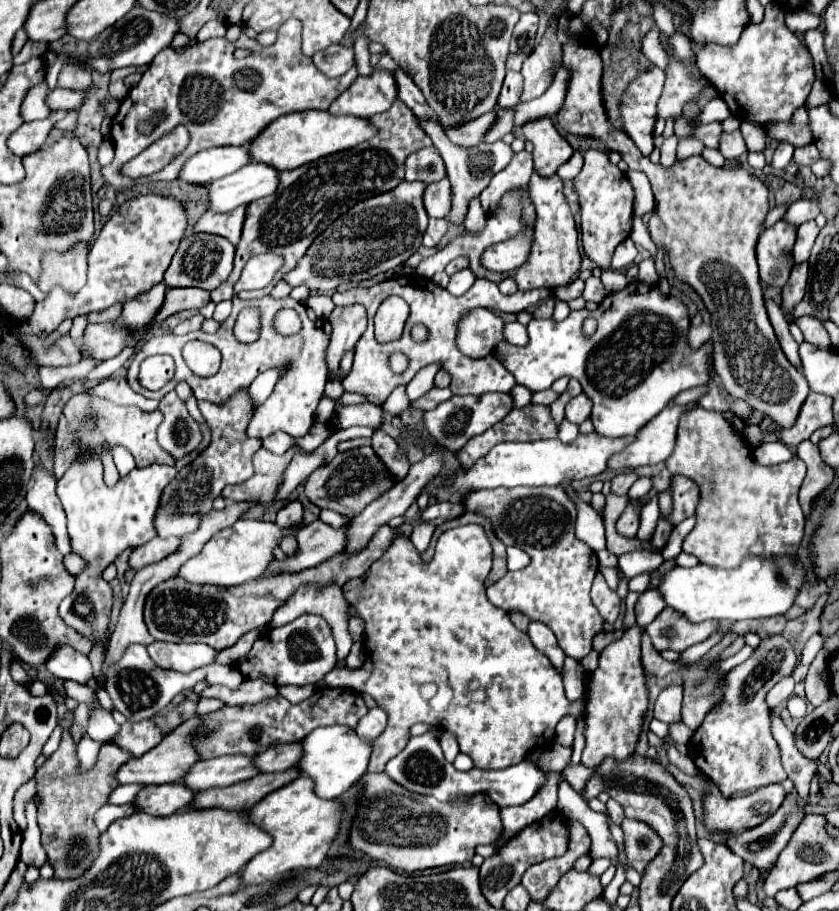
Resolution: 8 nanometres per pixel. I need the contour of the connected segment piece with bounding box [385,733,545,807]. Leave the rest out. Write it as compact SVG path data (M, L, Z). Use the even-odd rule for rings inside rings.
M433 733L411 737L405 749L387 763L385 773L405 789L421 795L433 795L435 799L445 803L467 801L475 793L485 793L499 807L513 807L513 805L527 803L541 789L541 783L545 783L545 773L539 771L531 761L521 761L501 771L483 771L475 767L471 771L457 771L451 763L445 761L443 751L439 747L439 739Z

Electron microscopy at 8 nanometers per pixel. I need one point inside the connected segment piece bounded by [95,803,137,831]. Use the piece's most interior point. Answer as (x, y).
(106, 815)

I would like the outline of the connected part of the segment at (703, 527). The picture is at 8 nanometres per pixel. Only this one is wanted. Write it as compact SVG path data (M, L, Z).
M695 407L679 421L677 445L667 469L693 479L701 489L695 511L697 525L683 541L685 553L723 569L737 567L749 553L765 557L797 553L805 533L805 517L797 499L805 465L799 457L771 467L757 465L751 447L745 439L733 435L723 413Z

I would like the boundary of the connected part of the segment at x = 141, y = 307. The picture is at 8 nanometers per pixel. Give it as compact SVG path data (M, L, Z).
M157 283L157 287L151 287L149 291L145 291L145 295L139 295L137 299L125 303L117 323L131 329L147 329L147 325L155 317L155 311L163 305L163 297L165 283Z

